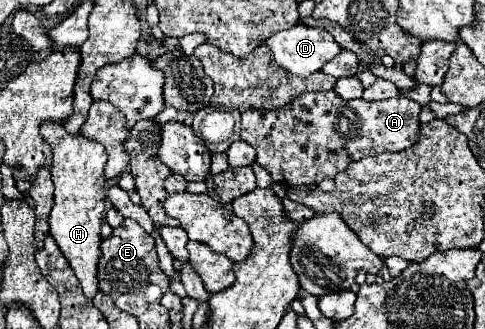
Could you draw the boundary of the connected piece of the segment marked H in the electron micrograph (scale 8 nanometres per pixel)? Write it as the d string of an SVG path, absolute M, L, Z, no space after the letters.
M45 119L41 123L41 135L53 149L53 163L49 171L55 185L55 205L49 215L49 233L53 235L73 273L77 275L83 293L93 299L97 293L97 259L101 251L99 231L107 193L107 179L103 175L107 153L101 143L91 141L81 133L67 133L63 121Z

